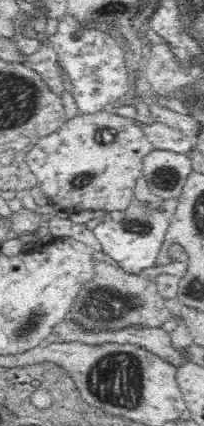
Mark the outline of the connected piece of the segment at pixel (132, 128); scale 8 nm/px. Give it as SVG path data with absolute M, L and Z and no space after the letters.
M101 111L85 115L79 123L75 117L59 131L39 139L39 143L29 151L27 163L35 173L36 188L67 213L79 213L85 209L123 211L133 201L137 179L142 177L141 161L153 149L132 119Z

